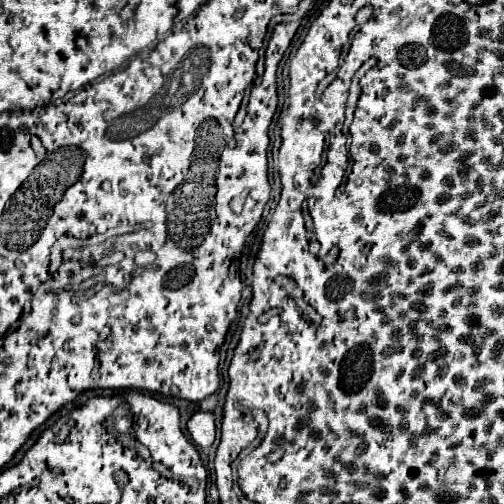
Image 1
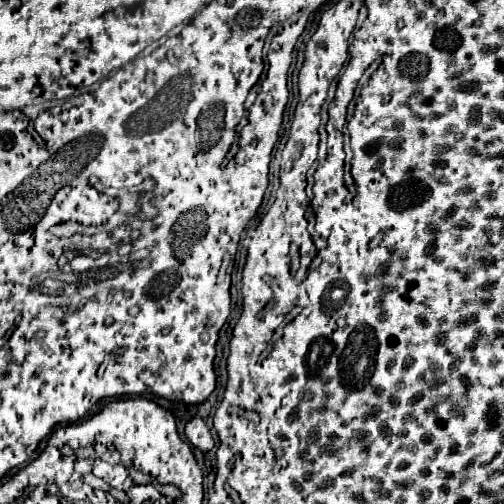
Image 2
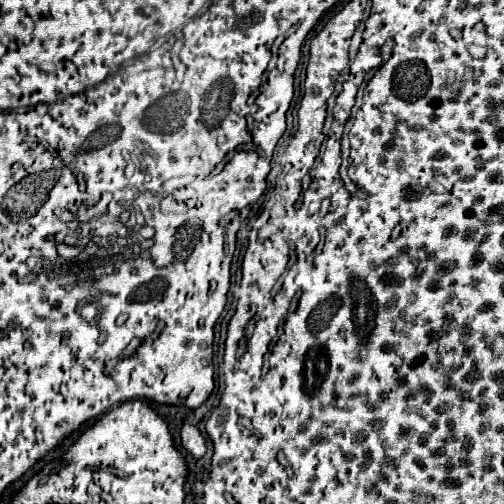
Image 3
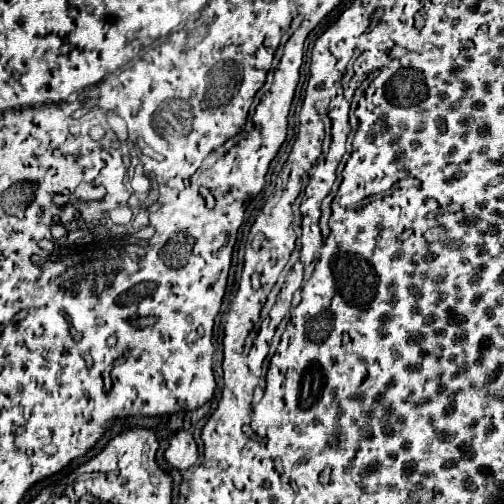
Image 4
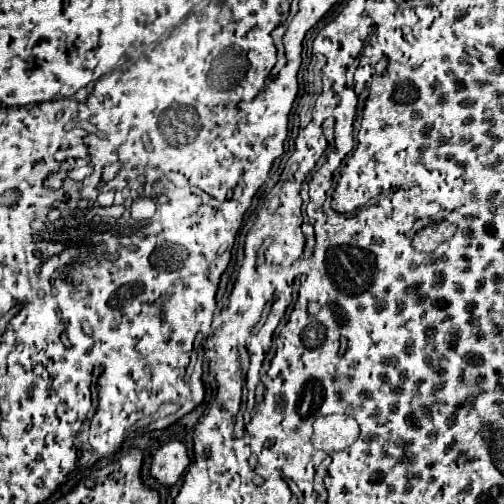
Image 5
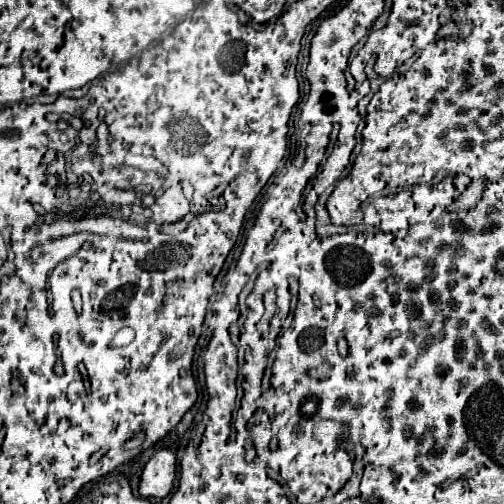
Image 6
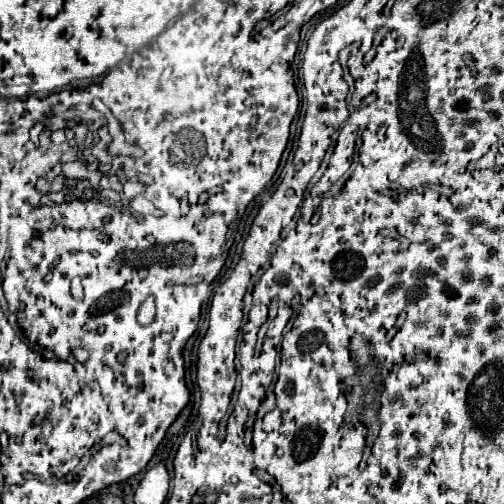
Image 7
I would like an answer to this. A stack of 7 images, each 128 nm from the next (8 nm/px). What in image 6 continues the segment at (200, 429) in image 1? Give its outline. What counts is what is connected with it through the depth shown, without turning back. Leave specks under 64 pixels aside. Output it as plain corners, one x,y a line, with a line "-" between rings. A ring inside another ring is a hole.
160,450
144,466
138,492
142,498
164,498
170,494
174,478
176,478
176,454
172,450

